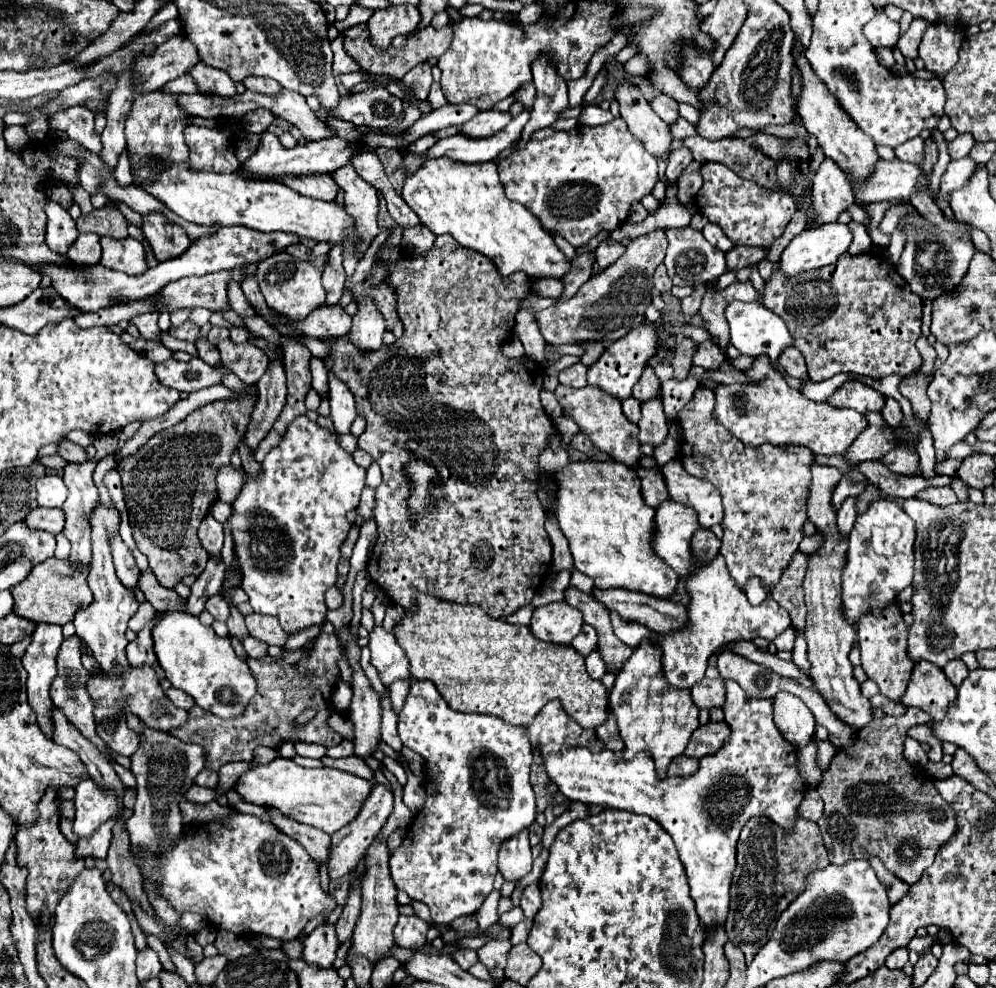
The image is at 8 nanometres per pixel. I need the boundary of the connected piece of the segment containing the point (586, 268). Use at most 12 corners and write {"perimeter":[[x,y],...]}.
{"perimeter":[[595,253],[573,259],[563,277],[565,291],[559,299],[573,297],[591,277]]}

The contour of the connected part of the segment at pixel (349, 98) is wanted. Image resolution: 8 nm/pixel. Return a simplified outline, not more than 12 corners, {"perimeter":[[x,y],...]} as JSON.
{"perimeter":[[371,87],[321,105],[321,121],[337,117],[373,129],[397,125],[403,101]]}

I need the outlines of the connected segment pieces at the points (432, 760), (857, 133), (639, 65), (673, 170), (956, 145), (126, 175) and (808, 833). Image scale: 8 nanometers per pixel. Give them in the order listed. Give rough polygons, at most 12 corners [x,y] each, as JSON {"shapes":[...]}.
{"shapes":[[[411,681],[399,737],[427,801],[391,853],[449,925],[535,821],[525,727]],[[793,49],[797,113],[825,157],[849,179],[869,177],[879,155]],[[635,55],[625,63],[631,75],[651,73],[645,55]],[[685,147],[667,159],[667,185],[675,183],[681,171],[693,161]],[[959,135],[947,145],[951,159],[967,157],[973,147],[971,135]],[[127,150],[119,156],[114,171],[122,186],[133,183]],[[753,817],[725,921],[747,963],[829,865],[817,823]]]}

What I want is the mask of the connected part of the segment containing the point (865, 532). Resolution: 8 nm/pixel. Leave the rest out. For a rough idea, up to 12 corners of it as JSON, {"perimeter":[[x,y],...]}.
{"perimeter":[[877,499],[849,533],[845,617],[911,585],[913,521]]}

